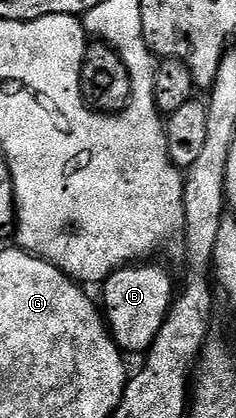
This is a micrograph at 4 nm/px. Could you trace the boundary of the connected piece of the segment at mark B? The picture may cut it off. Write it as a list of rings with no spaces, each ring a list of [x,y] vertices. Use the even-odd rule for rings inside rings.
[[[138,261],[121,267],[99,287],[99,303],[107,330],[118,349],[130,356],[149,352],[155,337],[159,337],[159,329],[163,329],[163,321],[167,321],[169,306],[175,298],[175,283],[173,287],[168,273],[153,262],[157,261]]]

